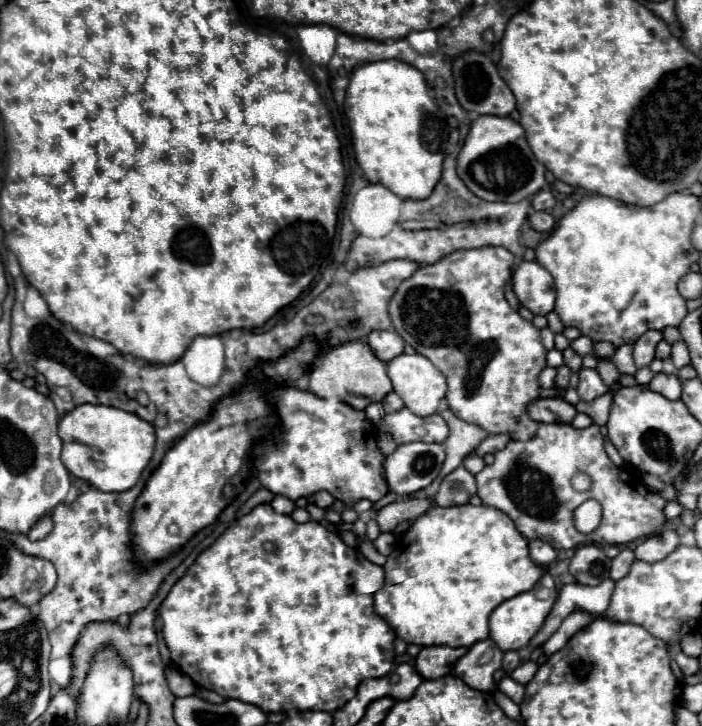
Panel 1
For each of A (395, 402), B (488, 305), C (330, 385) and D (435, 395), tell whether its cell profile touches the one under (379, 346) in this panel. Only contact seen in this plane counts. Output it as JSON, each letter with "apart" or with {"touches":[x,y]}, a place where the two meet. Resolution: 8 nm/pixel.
{"A":"apart","B":{"touches":[400,337]},"C":{"touches":[374,352]},"D":{"touches":[396,355]}}

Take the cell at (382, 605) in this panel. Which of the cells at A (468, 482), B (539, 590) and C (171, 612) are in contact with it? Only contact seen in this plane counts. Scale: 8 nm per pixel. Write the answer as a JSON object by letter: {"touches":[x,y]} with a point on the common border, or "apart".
{"A":{"touches":[450,505]},"B":{"touches":[508,599]},"C":{"touches":[376,612]}}

